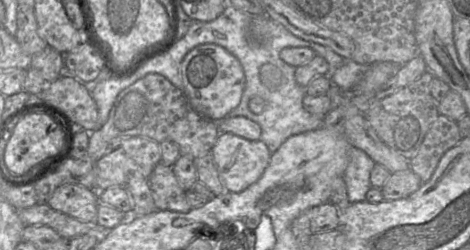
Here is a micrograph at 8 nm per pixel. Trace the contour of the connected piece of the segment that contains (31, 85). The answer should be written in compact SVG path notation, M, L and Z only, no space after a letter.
M50 47L33 55L26 71L23 92L31 95L42 93L60 76L75 77L64 67L64 54Z

